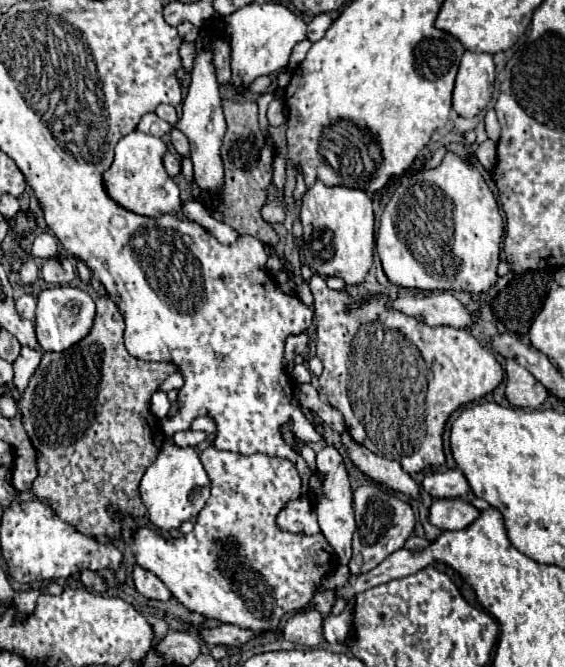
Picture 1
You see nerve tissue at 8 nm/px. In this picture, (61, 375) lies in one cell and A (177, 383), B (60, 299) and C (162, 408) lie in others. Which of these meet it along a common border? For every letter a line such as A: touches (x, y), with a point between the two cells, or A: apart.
A: touches (167, 377)
B: touches (82, 338)
C: touches (150, 408)

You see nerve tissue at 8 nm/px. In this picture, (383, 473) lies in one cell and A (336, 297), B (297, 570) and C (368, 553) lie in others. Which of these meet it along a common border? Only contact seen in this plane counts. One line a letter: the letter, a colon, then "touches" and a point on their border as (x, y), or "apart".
A: touches (376, 453)
B: apart
C: touches (390, 489)

